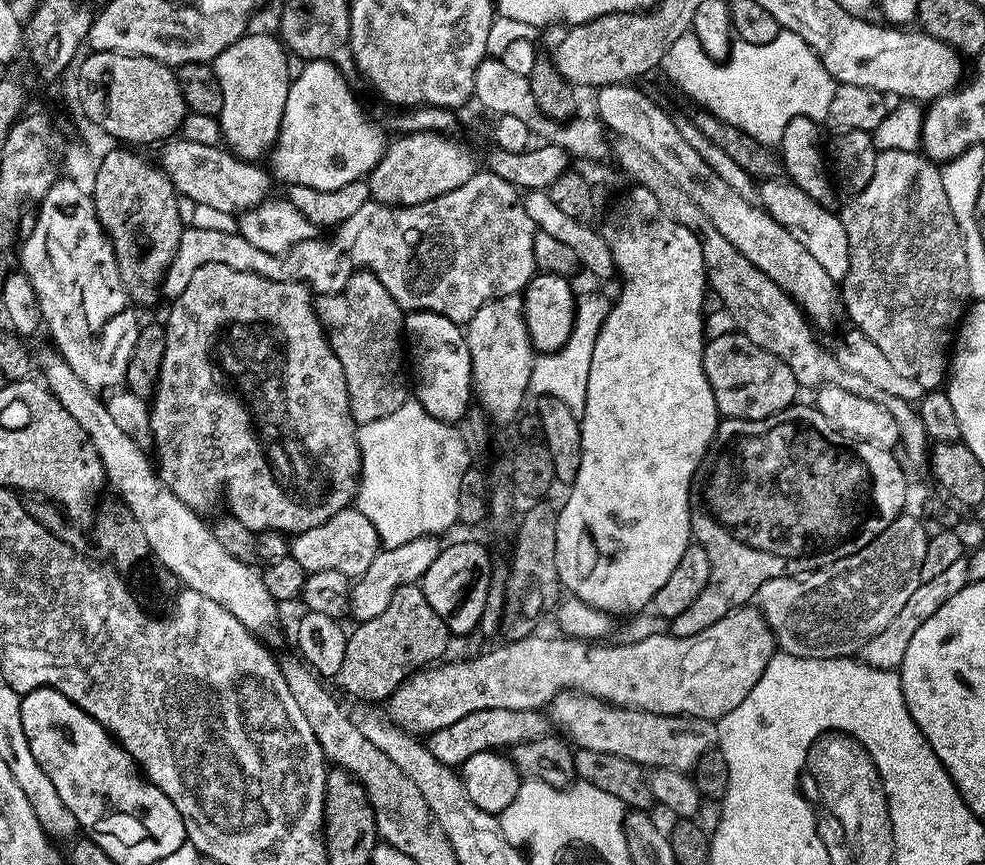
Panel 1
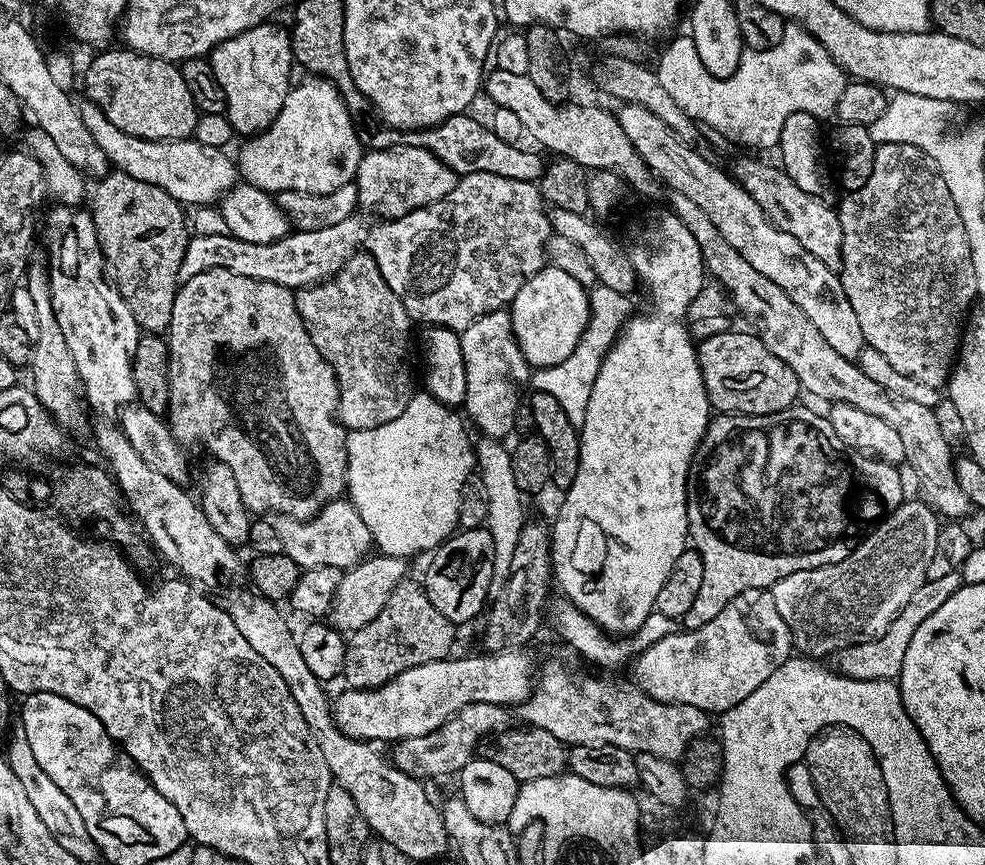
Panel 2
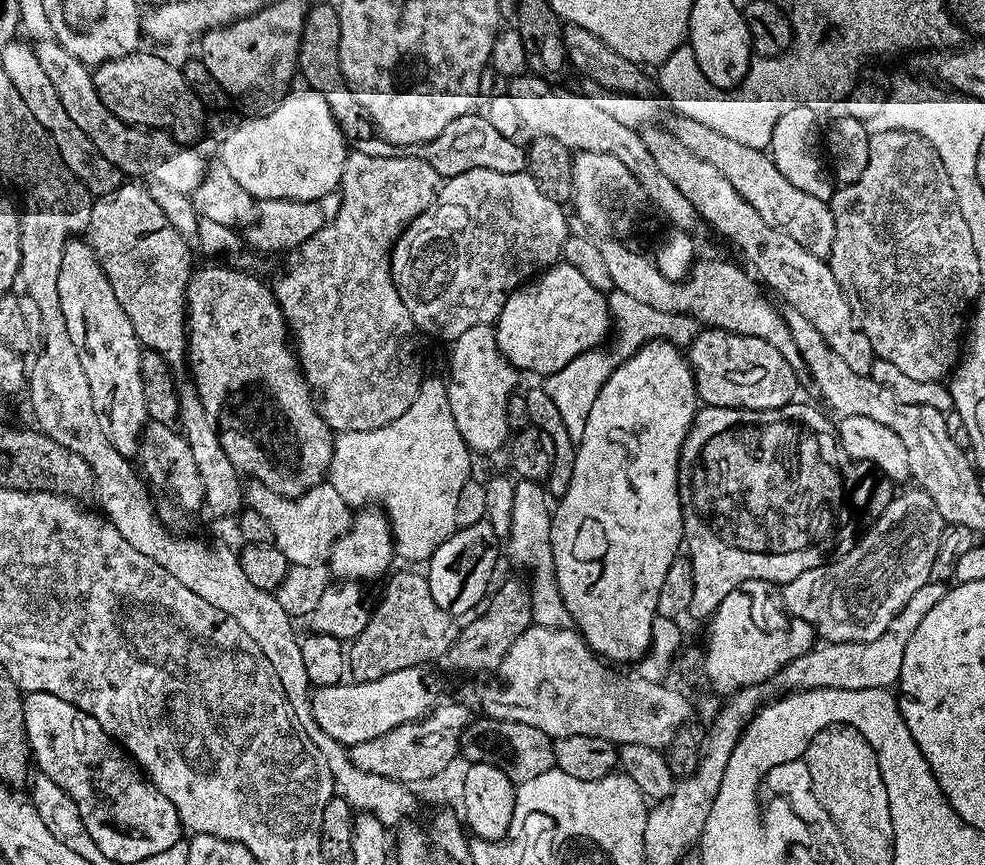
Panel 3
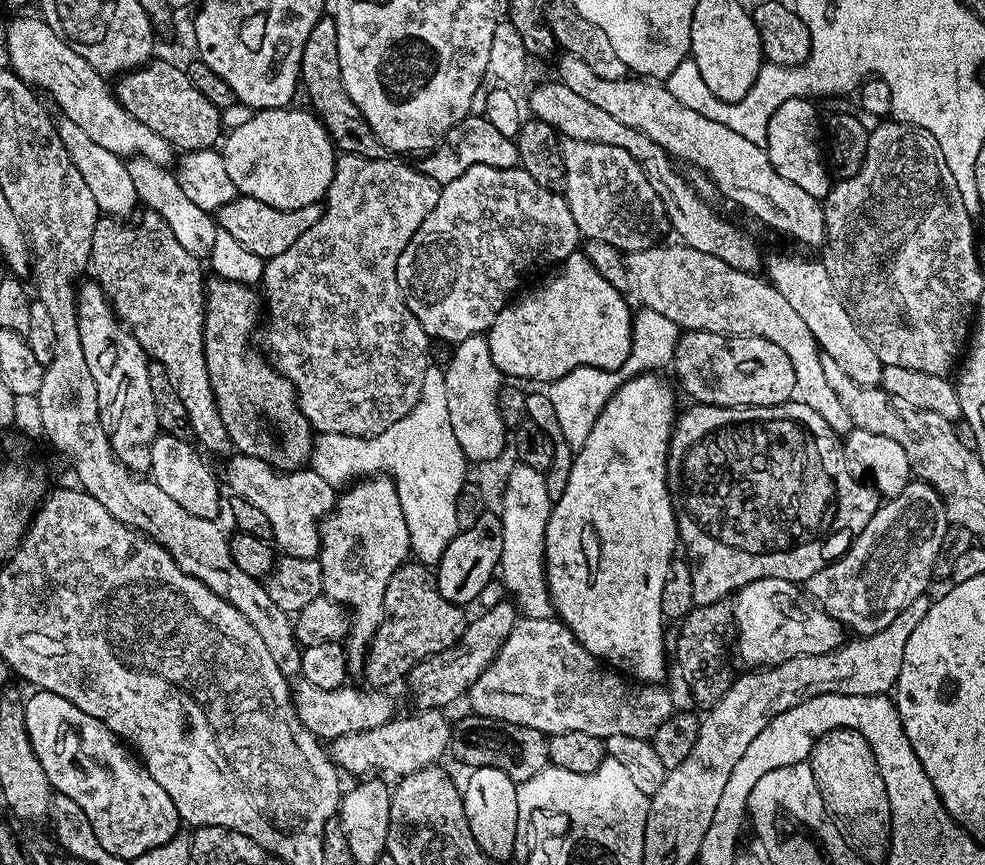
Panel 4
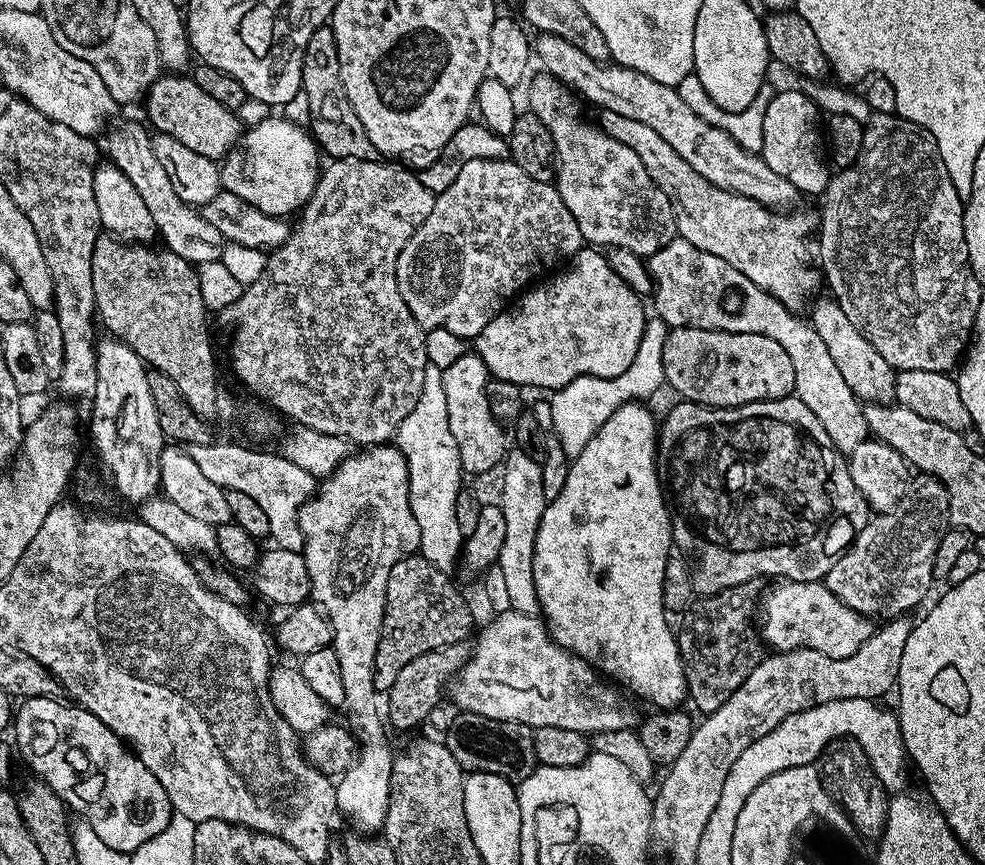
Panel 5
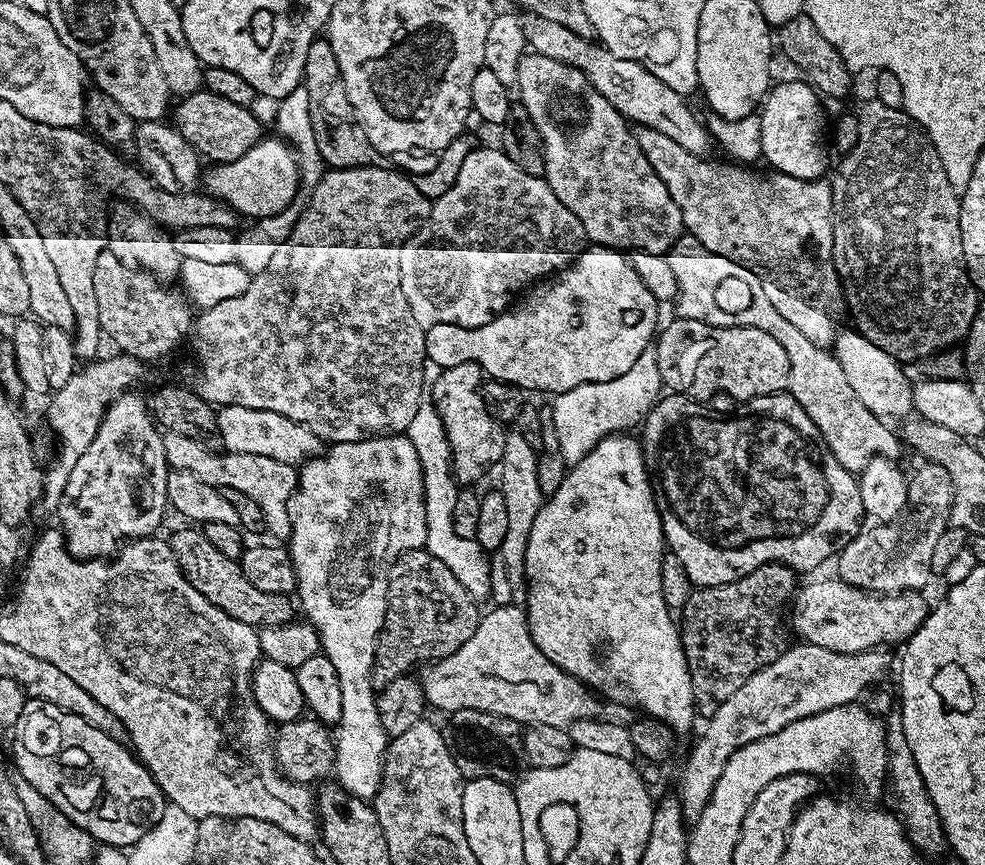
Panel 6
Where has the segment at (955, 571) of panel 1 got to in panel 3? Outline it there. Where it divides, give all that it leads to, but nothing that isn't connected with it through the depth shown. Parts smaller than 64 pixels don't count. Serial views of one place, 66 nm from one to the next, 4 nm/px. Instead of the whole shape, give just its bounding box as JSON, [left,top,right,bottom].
[774,582,945,693]

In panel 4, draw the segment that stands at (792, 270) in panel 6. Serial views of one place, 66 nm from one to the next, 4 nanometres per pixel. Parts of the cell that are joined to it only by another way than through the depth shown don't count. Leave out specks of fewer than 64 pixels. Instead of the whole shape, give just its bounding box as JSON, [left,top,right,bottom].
[532,82,762,273]

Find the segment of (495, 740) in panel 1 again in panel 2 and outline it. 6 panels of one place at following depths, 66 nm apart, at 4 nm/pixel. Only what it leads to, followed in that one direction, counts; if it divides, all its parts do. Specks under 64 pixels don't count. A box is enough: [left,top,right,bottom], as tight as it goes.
[390,702,514,778]

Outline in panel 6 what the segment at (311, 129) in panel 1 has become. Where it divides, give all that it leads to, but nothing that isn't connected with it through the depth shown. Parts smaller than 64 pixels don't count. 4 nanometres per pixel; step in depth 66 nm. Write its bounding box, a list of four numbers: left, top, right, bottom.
[202,138,300,217]

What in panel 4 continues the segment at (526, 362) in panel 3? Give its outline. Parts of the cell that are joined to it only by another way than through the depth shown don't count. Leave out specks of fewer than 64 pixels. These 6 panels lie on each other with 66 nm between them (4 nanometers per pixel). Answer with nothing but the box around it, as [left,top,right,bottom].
[487,250,633,382]

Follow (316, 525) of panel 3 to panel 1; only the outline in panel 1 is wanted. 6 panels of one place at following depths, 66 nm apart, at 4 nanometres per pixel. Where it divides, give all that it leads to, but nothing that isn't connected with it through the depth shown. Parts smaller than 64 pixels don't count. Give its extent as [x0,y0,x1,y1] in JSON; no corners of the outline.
[291,506,382,578]

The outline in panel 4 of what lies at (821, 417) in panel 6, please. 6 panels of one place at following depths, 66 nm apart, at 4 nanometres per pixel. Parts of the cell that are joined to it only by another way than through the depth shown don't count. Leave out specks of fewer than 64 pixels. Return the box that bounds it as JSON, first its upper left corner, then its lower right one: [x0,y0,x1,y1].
[627,242,854,433]

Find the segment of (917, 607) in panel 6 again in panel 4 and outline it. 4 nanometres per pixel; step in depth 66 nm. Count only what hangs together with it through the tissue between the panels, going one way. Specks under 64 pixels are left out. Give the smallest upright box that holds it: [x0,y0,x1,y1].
[732,578,846,669]

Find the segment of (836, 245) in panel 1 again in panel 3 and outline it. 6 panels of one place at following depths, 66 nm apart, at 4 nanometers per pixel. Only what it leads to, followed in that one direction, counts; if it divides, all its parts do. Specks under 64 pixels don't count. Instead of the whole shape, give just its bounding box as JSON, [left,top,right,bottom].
[670,115,834,258]

